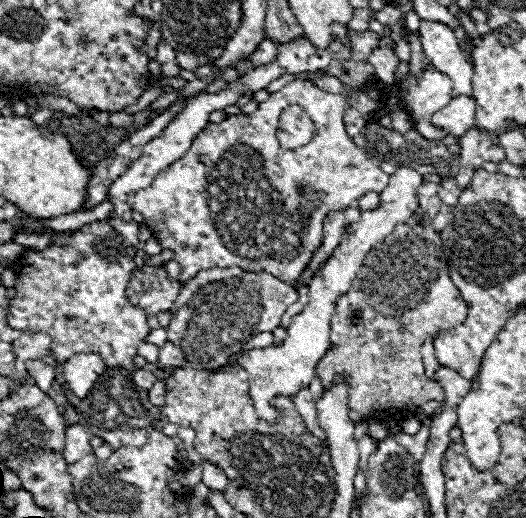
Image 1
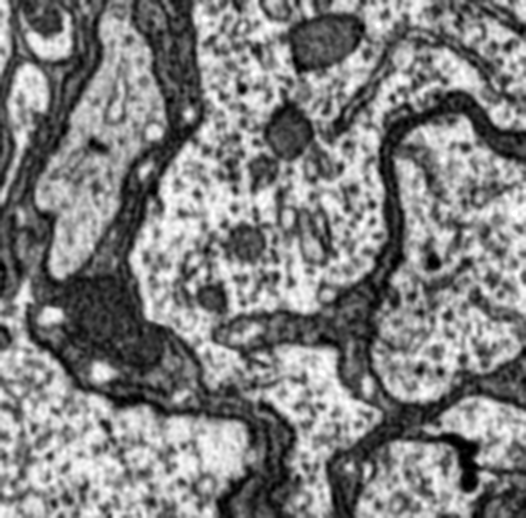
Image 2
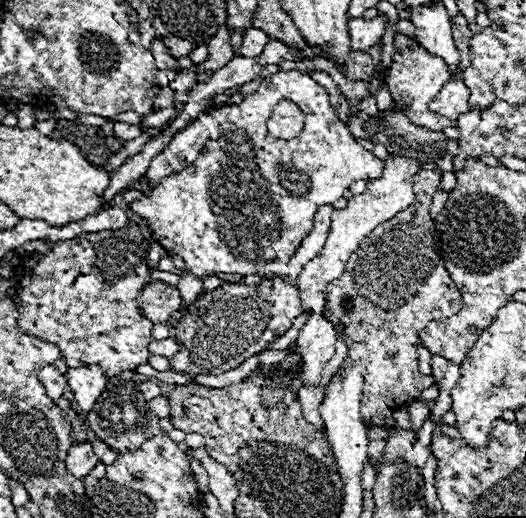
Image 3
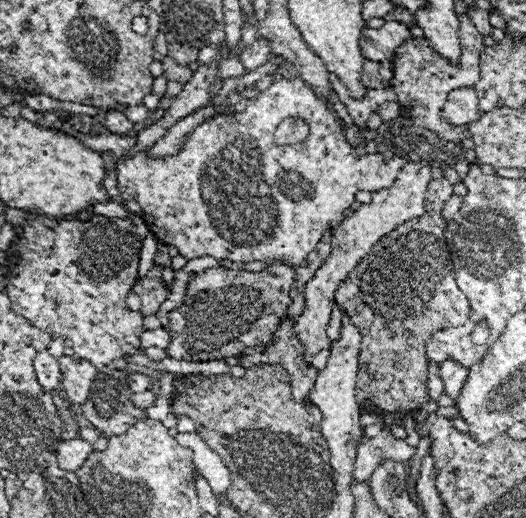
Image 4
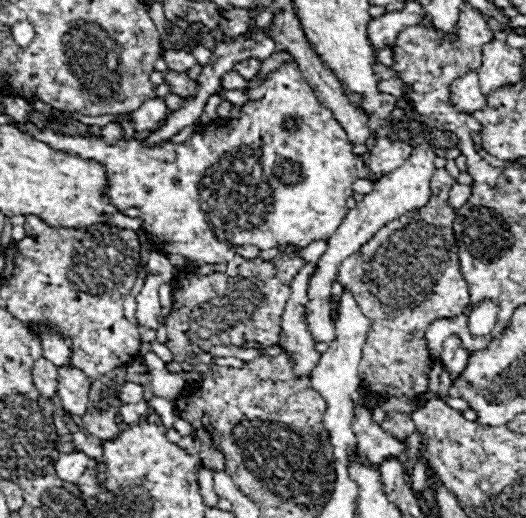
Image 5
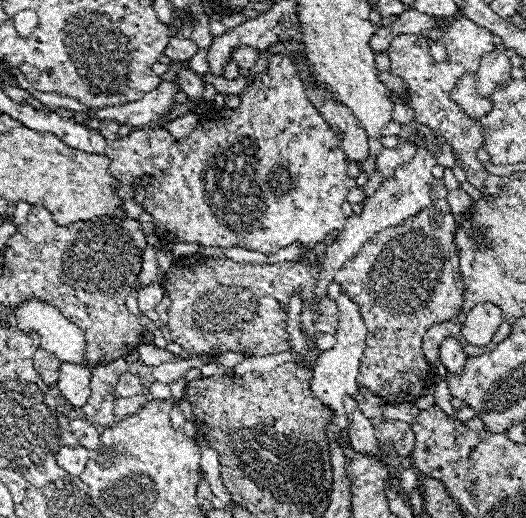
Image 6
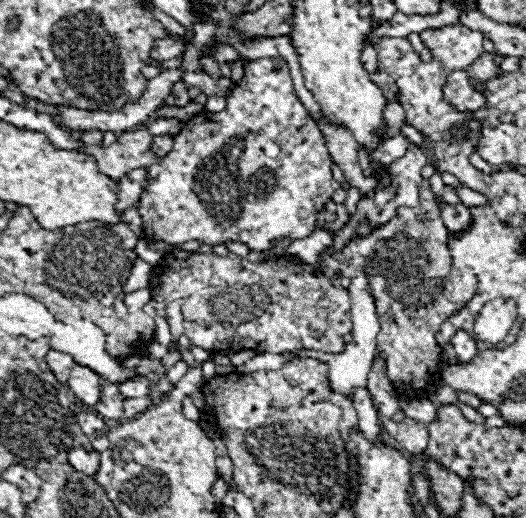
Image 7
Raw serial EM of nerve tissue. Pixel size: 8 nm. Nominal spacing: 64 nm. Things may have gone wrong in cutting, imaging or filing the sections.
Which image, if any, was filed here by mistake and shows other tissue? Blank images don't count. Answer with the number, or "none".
2

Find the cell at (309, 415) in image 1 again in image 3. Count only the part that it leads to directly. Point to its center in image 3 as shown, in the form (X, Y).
(311, 397)

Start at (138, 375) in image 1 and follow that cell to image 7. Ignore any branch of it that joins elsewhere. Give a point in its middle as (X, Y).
(142, 388)

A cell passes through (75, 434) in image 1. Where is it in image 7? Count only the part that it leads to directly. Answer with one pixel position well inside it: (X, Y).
(86, 462)

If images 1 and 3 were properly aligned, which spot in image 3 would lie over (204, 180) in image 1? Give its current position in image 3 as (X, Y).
(212, 190)

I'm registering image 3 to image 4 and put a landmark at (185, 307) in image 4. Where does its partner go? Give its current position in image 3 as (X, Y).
(193, 317)

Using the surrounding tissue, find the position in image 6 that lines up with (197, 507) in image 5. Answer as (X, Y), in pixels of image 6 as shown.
(195, 516)

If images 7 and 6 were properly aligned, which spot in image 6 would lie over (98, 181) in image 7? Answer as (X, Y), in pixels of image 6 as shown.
(111, 179)

